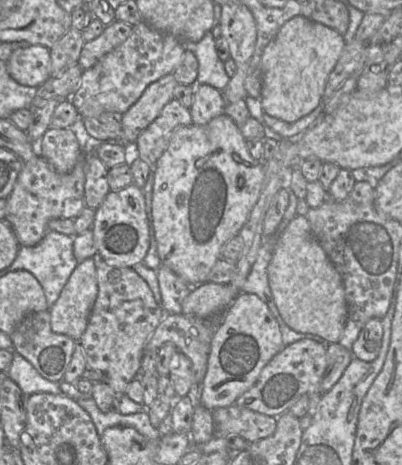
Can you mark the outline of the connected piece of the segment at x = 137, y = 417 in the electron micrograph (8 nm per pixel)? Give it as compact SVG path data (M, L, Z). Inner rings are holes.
M61 381L60 388L63 395L76 400L80 407L90 415L99 436L103 434L105 429L113 426L134 428L143 436L154 441L161 436L159 430L152 426L145 406L125 395L115 400L114 410L103 412L89 394L82 394L72 384Z

